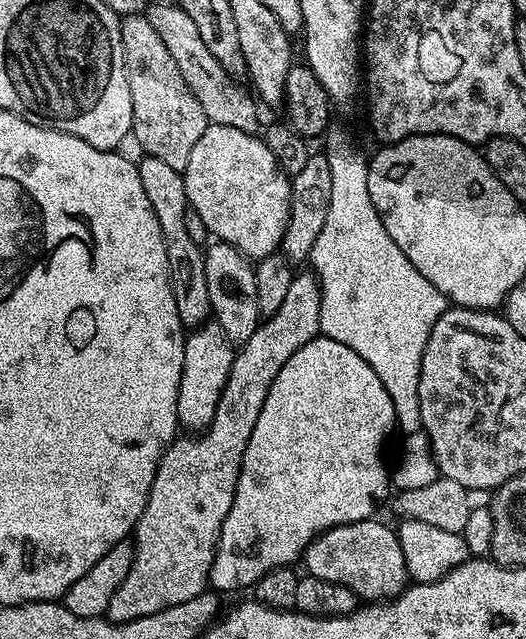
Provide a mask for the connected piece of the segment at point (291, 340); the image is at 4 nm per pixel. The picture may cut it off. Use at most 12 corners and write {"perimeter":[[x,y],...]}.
{"perimeter":[[320,282],[235,350],[210,427],[162,455],[119,623],[209,588],[240,460],[286,359],[319,333]]}

